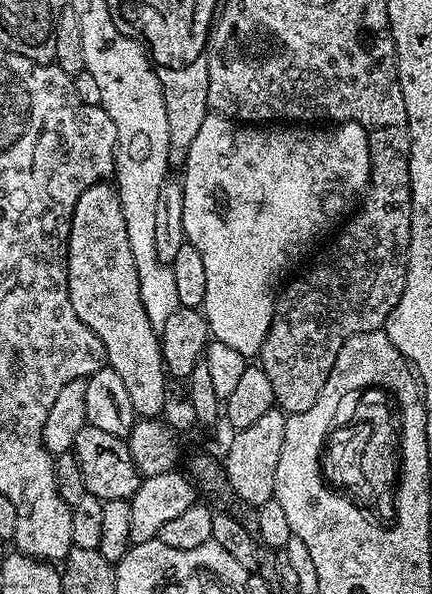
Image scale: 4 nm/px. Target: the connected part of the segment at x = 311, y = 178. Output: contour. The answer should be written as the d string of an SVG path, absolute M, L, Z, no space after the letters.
M210 112L209 117L203 119L203 127L199 127L199 135L195 135L195 143L191 143L191 151L187 151L183 172L185 172L185 177L183 176L183 229L186 242L193 245L195 251L199 251L199 256L203 258L207 270L207 295L203 312L212 340L227 343L227 347L239 351L239 355L243 355L247 359L256 358L267 339L267 331L271 327L273 305L277 302L279 286L286 280L285 272L293 268L296 270L302 264L300 261L304 259L305 252L324 233L332 234L346 220L347 214L358 204L362 194L368 190L369 132L354 121L343 121L332 127L246 127L236 120Z

